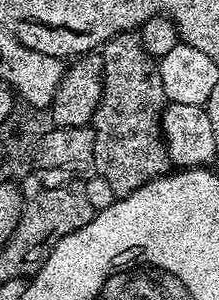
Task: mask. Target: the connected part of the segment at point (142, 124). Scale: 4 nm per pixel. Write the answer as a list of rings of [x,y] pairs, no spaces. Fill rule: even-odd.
[[[136,31],[120,32],[103,46],[105,58],[104,88],[101,104],[94,112],[91,127],[95,138],[96,175],[108,181],[117,198],[124,198],[139,190],[156,176],[166,175],[170,171],[171,161],[165,149],[165,138],[161,134],[161,114],[167,103],[163,90],[158,61],[150,56],[143,46],[140,35]]]

